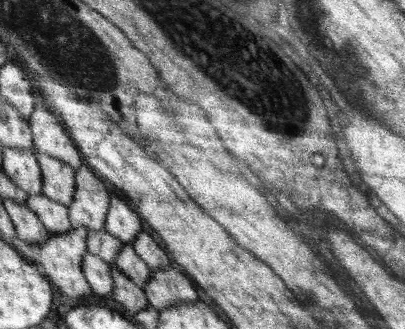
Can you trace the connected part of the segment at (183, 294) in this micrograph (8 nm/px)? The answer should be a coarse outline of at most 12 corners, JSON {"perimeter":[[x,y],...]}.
{"perimeter":[[175,264],[154,270],[144,287],[157,312],[199,301]]}

